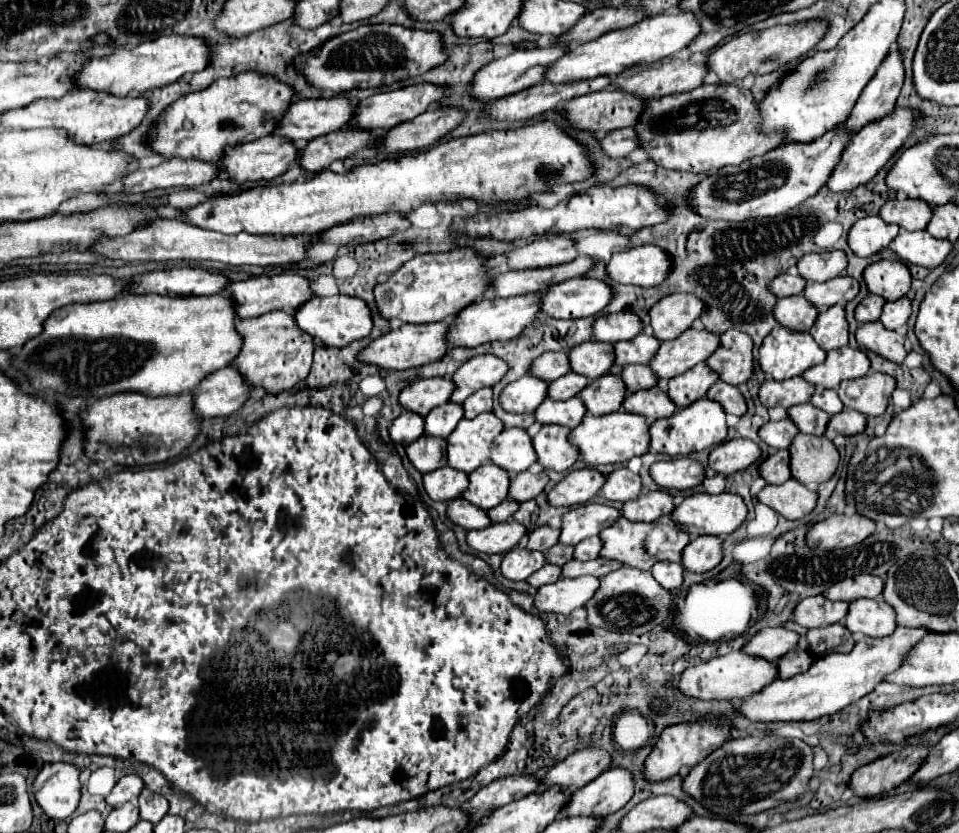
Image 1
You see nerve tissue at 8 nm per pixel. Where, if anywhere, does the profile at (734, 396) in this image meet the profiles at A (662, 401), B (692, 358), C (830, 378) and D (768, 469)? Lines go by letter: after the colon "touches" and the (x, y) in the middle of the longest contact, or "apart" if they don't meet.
A: apart
B: apart
C: apart
D: apart

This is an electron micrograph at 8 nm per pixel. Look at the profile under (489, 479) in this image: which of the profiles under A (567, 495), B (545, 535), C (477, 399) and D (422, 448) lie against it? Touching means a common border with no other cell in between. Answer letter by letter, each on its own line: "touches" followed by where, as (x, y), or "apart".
A: apart
B: apart
C: apart
D: apart

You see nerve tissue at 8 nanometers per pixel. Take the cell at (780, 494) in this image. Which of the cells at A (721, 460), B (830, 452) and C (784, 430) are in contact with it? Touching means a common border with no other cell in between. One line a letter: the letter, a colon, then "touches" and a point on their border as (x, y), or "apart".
A: apart
B: touches (803, 484)
C: apart

